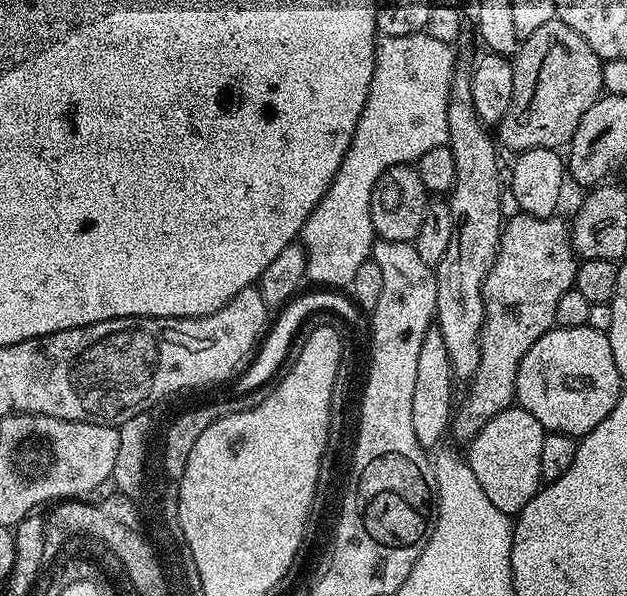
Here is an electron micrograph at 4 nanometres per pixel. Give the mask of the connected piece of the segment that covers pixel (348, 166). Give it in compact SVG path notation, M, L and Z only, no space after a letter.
M417 32L411 36L384 36L374 49L374 73L360 122L354 131L350 149L340 162L340 170L332 178L324 198L312 210L308 222L300 233L300 243L306 253L306 275L311 285L325 286L330 290L349 289L356 270L364 266L376 243L372 226L372 190L384 174L397 164L413 165L428 150L443 147L449 141L448 94L456 71L454 51L451 45L440 42L440 38Z

